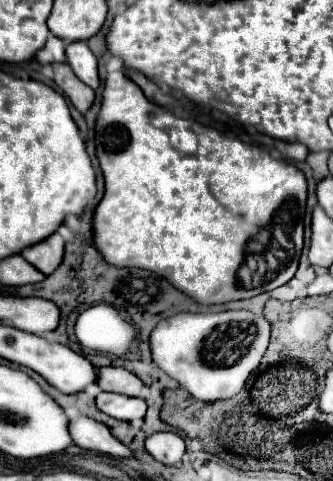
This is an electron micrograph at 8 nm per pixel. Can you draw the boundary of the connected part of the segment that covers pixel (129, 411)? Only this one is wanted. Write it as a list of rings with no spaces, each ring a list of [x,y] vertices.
[[[100,392],[96,396],[96,406],[116,420],[134,420],[146,414],[146,402],[142,398],[126,398],[114,392]]]

